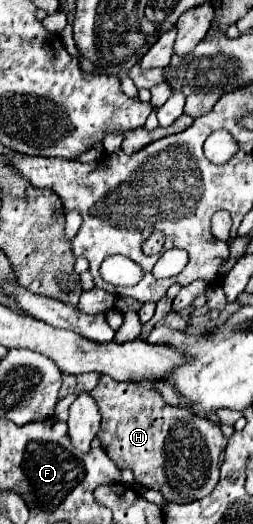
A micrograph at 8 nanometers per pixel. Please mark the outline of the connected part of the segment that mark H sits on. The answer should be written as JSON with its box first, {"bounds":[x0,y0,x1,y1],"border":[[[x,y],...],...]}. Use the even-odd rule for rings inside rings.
{"bounds":[90,376,226,504],"border":[[[102,376],[98,386],[90,394],[96,398],[102,416],[102,426],[98,430],[102,448],[106,448],[106,454],[114,460],[118,468],[130,468],[138,484],[162,492],[168,502],[176,504],[194,502],[214,490],[214,486],[218,484],[218,470],[226,448],[226,438],[216,424],[182,408],[174,408],[168,404],[164,406],[164,400],[154,384],[122,384],[110,380],[108,376]]]}

